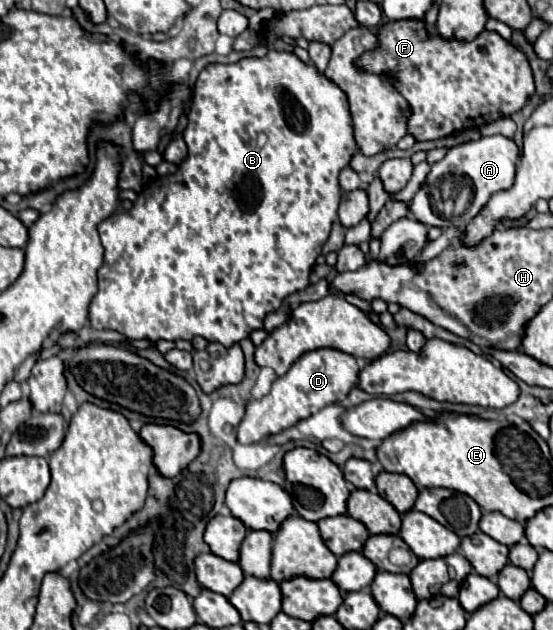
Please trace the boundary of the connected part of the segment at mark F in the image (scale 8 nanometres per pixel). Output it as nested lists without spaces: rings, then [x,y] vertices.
[[[417,18],[393,20],[379,26],[377,46],[369,52],[363,52],[355,60],[355,66],[371,74],[393,76],[397,92],[409,102],[411,108],[411,114],[407,118],[407,134],[411,134],[417,142],[439,140],[467,128],[481,128],[483,124],[495,122],[499,118],[507,118],[519,112],[525,106],[525,102],[535,94],[533,72],[527,56],[511,42],[501,38],[497,32],[483,30],[471,42],[445,40],[437,32],[429,34],[425,28],[425,20],[417,20]]]

